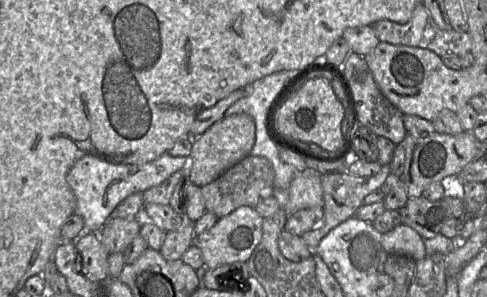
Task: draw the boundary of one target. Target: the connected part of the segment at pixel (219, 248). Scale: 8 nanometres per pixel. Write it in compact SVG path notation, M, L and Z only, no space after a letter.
M241 206L219 218L211 229L197 236L194 242L202 251L205 268L215 269L226 264L247 262L262 239L263 221L264 218L255 208L248 206Z

